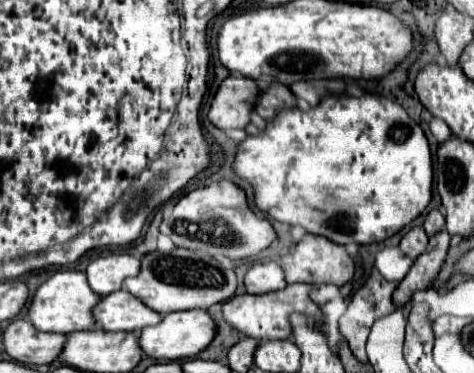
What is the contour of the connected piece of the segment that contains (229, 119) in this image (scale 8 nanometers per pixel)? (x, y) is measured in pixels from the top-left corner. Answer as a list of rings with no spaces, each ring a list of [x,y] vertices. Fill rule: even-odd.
[[[227,76],[209,110],[209,120],[217,128],[245,128],[249,124],[251,106],[257,102],[259,88],[251,78]]]

